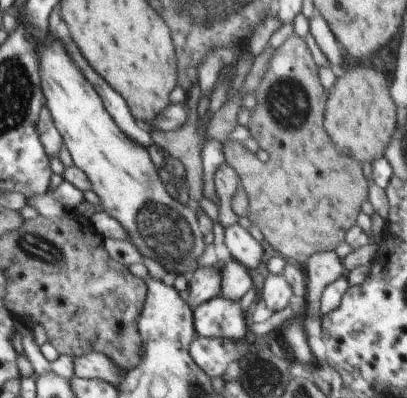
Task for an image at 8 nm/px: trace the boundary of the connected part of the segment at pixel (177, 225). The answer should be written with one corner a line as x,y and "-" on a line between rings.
49,30
47,31
46,37
41,40
41,44
38,43
35,46
36,54
38,56
39,62
39,75
41,78
41,89
43,90
43,95
45,96
44,104
48,107
48,110
51,112
54,124
56,128
59,130
59,133
62,135
63,144
66,144
66,148
68,148
74,165
80,170
83,170
89,181
91,182
91,190
94,191
98,198
100,198
101,206
106,210
106,214
114,217
124,228
127,230
127,235
129,236
128,241
134,244
136,248
140,251
140,253
148,258
152,258
152,260
156,260
156,262
160,262
164,268
168,272
172,272
176,275
184,275
189,279
192,277
192,273
198,268
197,260
204,252
204,248
206,244
204,243
204,236
200,232
200,228
198,227
198,219
196,217
195,209
191,209
180,203
175,197
171,187
165,187
162,184
162,180
158,175
158,169
155,167
155,164
152,162
151,156
149,152
138,146
135,142
132,142
126,134
118,128
118,125
114,122
114,119
108,114
108,111
104,108
104,103
100,98
100,95
96,92
96,89
90,81
82,74
80,67
74,62
74,59
70,56
68,52
67,46
62,42
62,39
58,36
48,37

